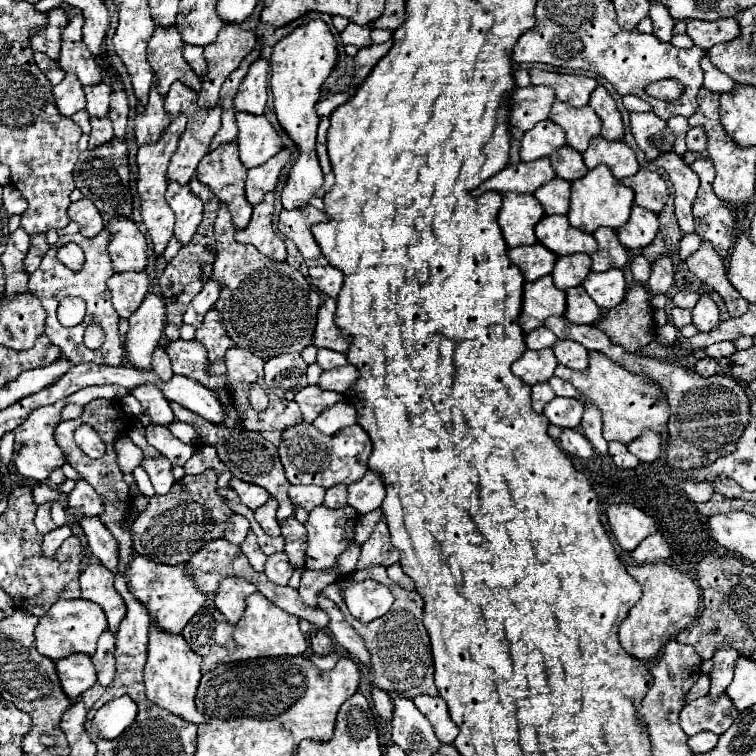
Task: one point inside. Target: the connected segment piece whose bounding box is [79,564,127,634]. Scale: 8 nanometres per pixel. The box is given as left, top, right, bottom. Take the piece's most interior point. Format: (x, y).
(96, 581)

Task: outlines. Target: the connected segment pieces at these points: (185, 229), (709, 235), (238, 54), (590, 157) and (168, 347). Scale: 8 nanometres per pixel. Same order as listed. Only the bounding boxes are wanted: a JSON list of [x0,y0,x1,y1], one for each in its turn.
[[165,184,203,246],[691,158,735,260],[197,24,257,110],[583,136,639,178],[165,340,225,390]]

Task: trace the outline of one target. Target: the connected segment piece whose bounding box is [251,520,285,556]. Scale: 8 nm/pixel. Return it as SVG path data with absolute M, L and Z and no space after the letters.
M251 520L251 530L255 532L255 536L257 536L257 540L259 540L259 546L261 546L261 550L263 550L267 556L271 556L271 554L283 550L283 546L285 546L283 536L277 536L277 538L267 536L267 534L263 532L263 528L261 528L255 520Z

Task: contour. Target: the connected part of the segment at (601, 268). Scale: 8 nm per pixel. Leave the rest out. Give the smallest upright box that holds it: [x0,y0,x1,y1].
[591,228,627,272]

